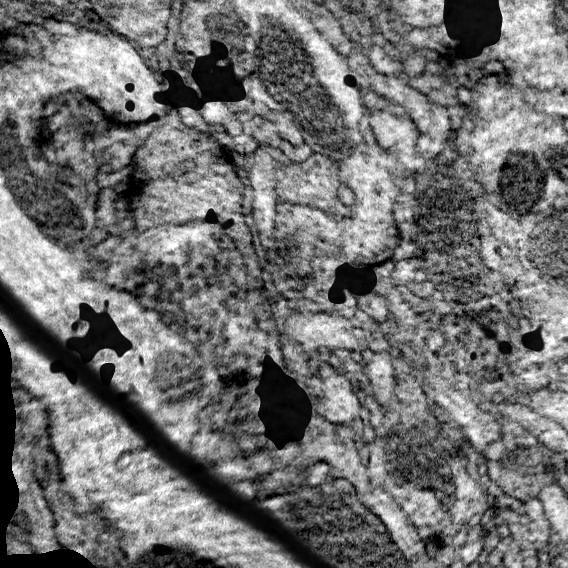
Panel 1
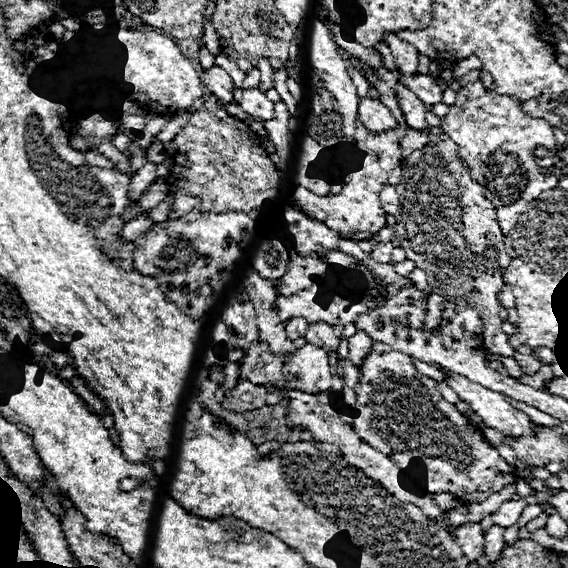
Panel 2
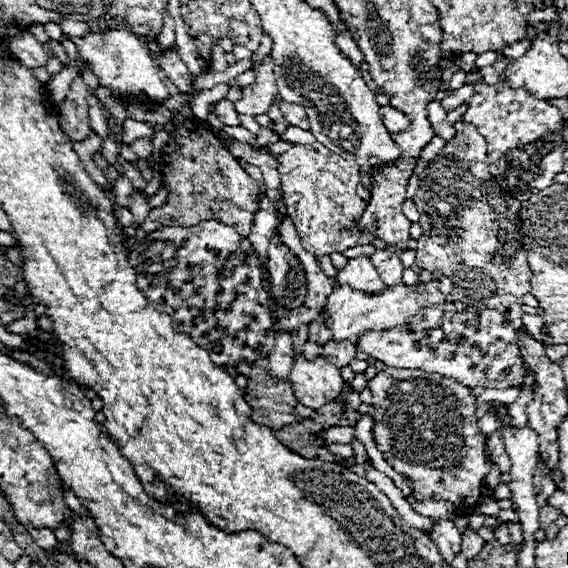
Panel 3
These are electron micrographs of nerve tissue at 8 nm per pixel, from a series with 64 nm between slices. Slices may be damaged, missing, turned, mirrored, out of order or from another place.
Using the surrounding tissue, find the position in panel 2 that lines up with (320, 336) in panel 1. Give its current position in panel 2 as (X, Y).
(298, 314)

